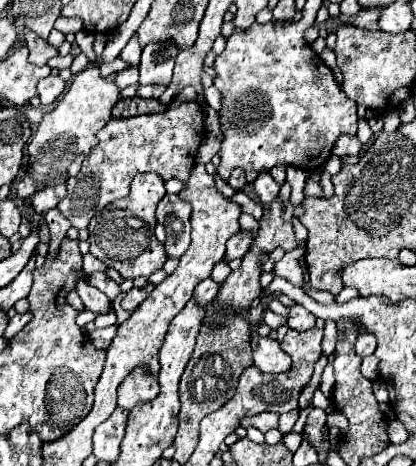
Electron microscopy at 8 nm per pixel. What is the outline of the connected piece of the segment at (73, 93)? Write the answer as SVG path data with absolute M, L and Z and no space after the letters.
M87 67L81 73L73 75L69 89L57 103L57 107L43 115L37 131L31 135L27 143L29 153L29 167L25 177L17 183L17 197L21 201L31 199L43 187L65 183L69 177L79 173L83 157L95 147L97 137L95 133L107 125L111 119L111 109L119 101L119 87L113 83L113 75L101 77L99 67Z

